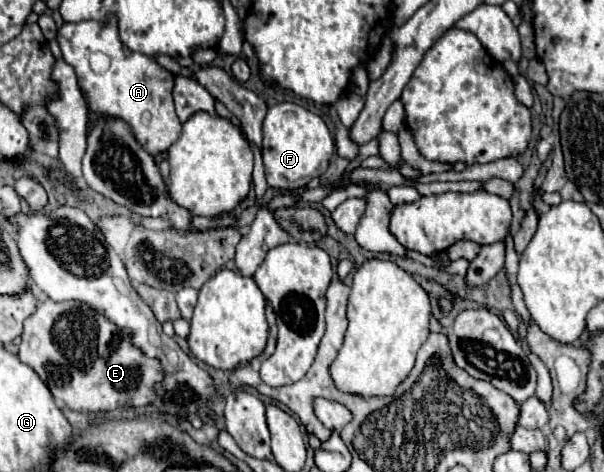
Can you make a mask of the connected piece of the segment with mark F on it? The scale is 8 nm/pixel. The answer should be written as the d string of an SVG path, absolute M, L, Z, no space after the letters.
M279 102L267 110L263 120L263 164L269 186L279 190L303 188L327 170L333 152L335 142L321 116L293 102Z

